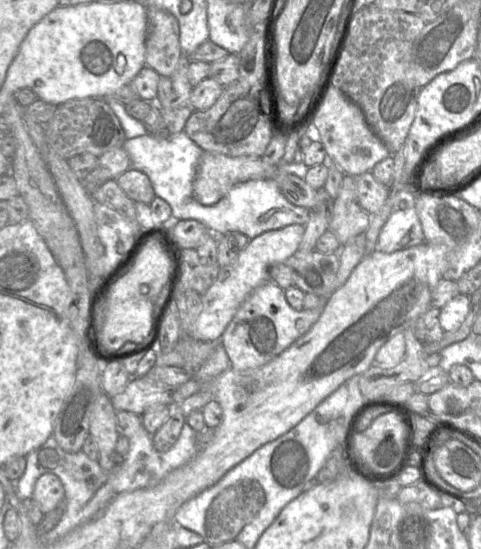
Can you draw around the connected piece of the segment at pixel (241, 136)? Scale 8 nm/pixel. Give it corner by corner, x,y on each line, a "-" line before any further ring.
250,29
250,37
237,53
238,79
223,86
217,101
207,110
194,111
186,121
184,132
203,151
229,157
261,157
271,137
275,116
263,79
263,29

